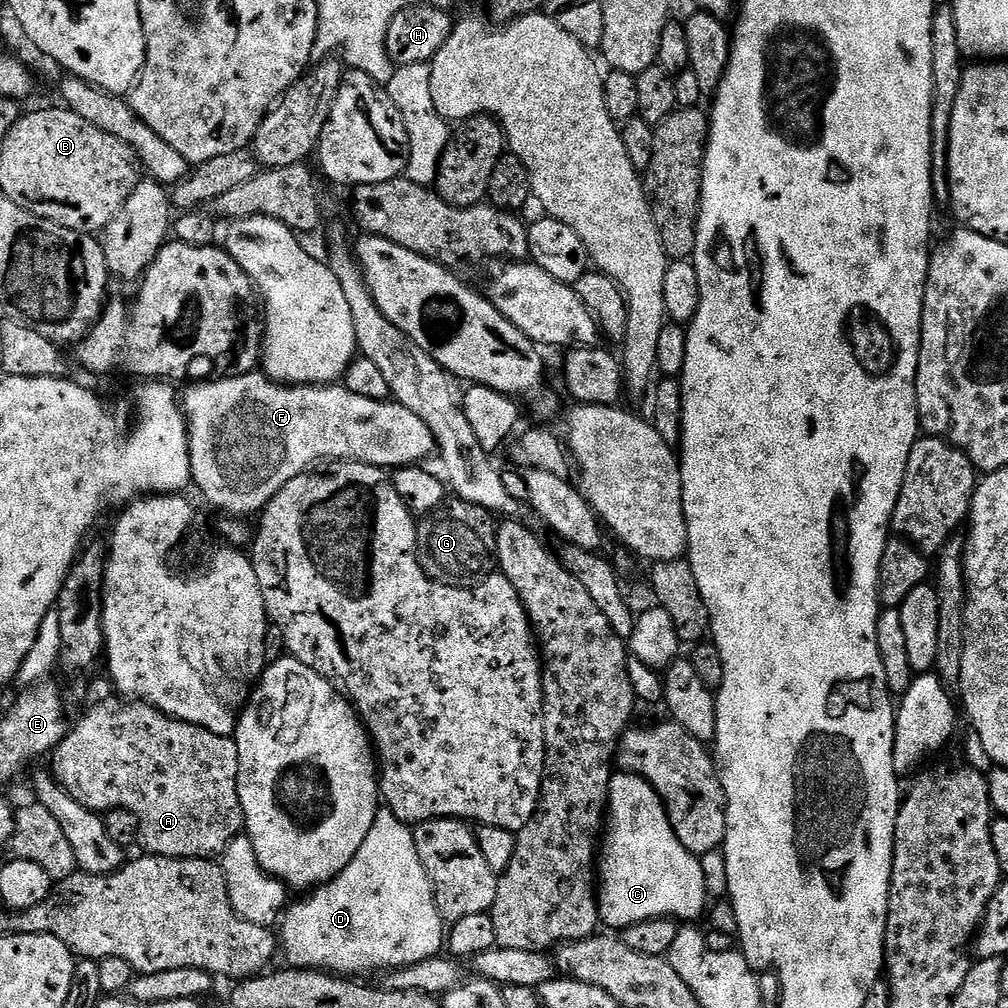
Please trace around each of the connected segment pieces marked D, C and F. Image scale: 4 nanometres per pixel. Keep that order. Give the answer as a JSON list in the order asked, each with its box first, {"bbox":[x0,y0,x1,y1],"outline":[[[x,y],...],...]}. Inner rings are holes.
[{"bbox":[278,810,446,978],"outline":[[[387,810],[376,816],[366,842],[354,854],[350,866],[329,884],[321,884],[305,900],[289,903],[278,924],[278,944],[293,968],[314,968],[348,978],[360,978],[363,972],[387,973],[414,962],[441,955],[446,944],[446,922],[436,908],[432,883],[418,858],[413,829]]]},{"bbox":[598,770,709,930],"outline":[[[623,770],[613,771],[608,787],[606,823],[602,828],[602,843],[598,848],[598,903],[600,919],[608,930],[623,930],[647,920],[671,918],[677,922],[696,922],[709,907],[708,880],[704,877],[701,857],[695,856],[674,834],[668,821],[668,811],[660,795],[640,776]]]},{"bbox":[182,371,436,518],"outline":[[[259,371],[248,373],[247,376],[234,376],[231,374],[223,377],[225,380],[212,380],[209,384],[196,384],[188,393],[182,396],[182,411],[184,419],[188,422],[188,461],[192,471],[192,484],[197,488],[214,507],[220,512],[228,512],[229,517],[245,518],[244,516],[255,517],[263,512],[264,507],[298,474],[302,474],[321,462],[334,460],[357,460],[363,464],[372,464],[376,468],[395,470],[419,465],[424,462],[428,455],[433,455],[436,448],[436,439],[430,434],[430,430],[424,422],[412,410],[406,410],[406,406],[393,402],[391,399],[375,400],[374,398],[362,398],[362,394],[354,394],[349,388],[343,386],[313,386],[302,384],[289,386],[277,384],[276,381],[268,379]]]}]

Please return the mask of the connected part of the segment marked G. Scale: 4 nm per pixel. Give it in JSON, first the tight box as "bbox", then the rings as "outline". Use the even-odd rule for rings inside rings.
{"bbox":[416,499,497,588],"outline":[[[449,499],[419,521],[416,529],[416,558],[431,580],[451,588],[471,588],[484,577],[493,575],[497,567],[497,527],[493,513],[482,506]]]}

